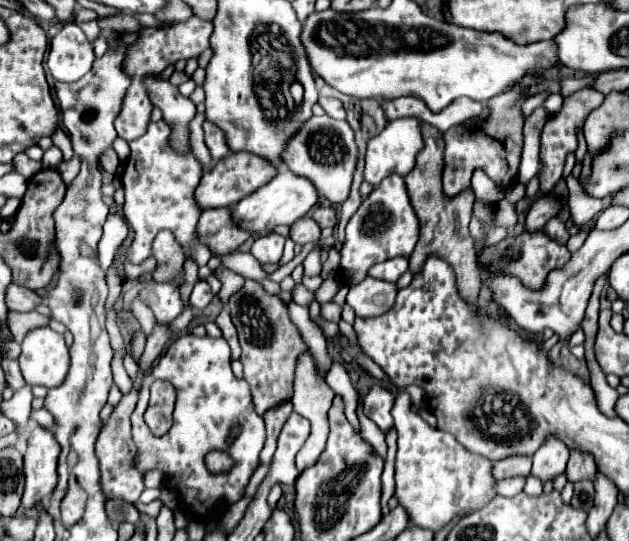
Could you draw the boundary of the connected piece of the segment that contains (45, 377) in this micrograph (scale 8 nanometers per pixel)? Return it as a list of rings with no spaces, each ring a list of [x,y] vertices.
[[[36,328],[26,334],[20,354],[20,370],[28,386],[58,388],[70,370],[70,354],[64,336],[50,328]]]

